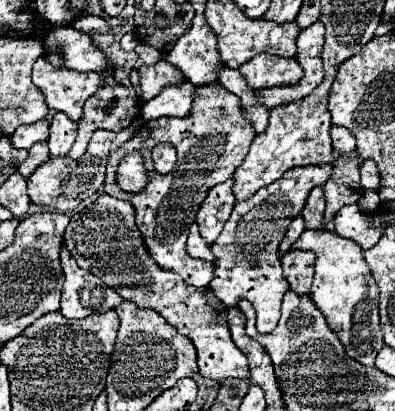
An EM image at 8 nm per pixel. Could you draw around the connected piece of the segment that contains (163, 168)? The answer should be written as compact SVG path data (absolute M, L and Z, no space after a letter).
M169 142L157 144L151 152L151 158L153 158L153 166L155 166L157 172L169 174L175 168L175 162L177 162L177 150Z

